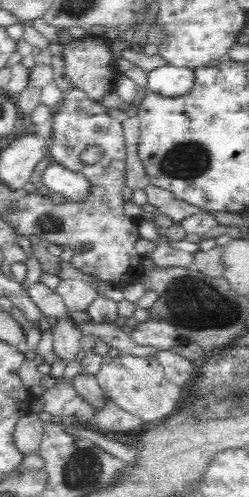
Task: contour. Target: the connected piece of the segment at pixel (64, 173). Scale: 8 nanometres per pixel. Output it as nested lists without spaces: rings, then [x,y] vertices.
[[[53,160],[43,171],[41,181],[44,192],[60,193],[67,202],[80,203],[90,195],[90,182],[82,171],[72,171]]]

